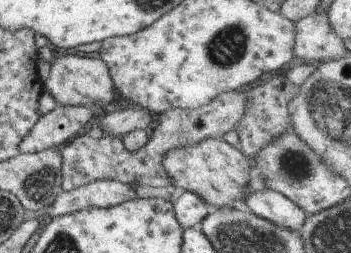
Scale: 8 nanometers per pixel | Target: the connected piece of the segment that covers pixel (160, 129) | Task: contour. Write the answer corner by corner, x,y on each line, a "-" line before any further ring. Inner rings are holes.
249,86
237,91
226,92
225,94
217,95
213,100
210,100
206,105
198,106
194,109
178,109
172,108
168,111
162,112
158,116
156,116
156,120
153,123
154,127
150,132
150,136
148,141
141,147
138,148
136,151
128,151
123,144
122,138
124,136
118,137
115,135
110,135
109,133
102,133
102,130
94,123
89,130
85,130
83,134
77,135
72,142
69,142
66,146
63,146
63,149
60,150
59,154
62,158
62,184
61,188
63,191
70,191
76,189
77,187
86,185
87,183
93,181
117,181
118,183
127,185
128,187
134,188
136,186
145,186
145,188
165,188
165,186
169,186
172,184
172,180
169,178
169,175
166,173
166,170
162,167
162,160
164,154
166,152
172,151
175,147
192,147
193,145
198,145
203,139
217,139
223,140
223,134
225,132
229,132
229,130
236,130
236,125
240,122
240,120
244,117
244,109
248,104
248,94
246,93
249,90

